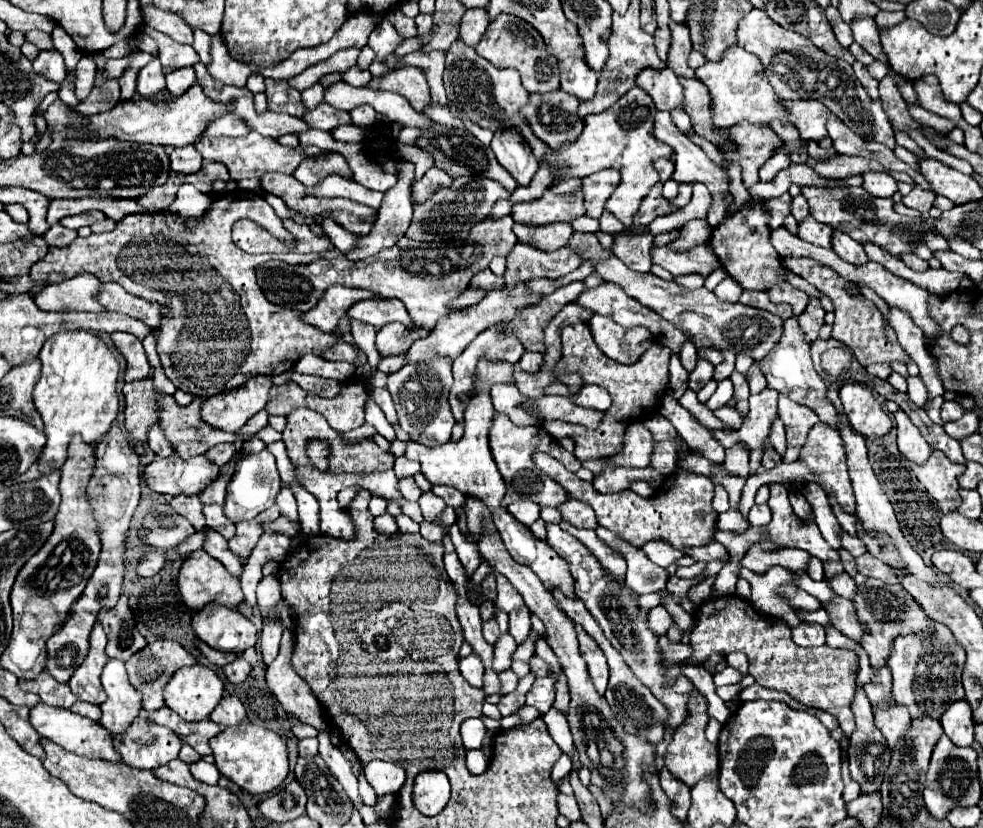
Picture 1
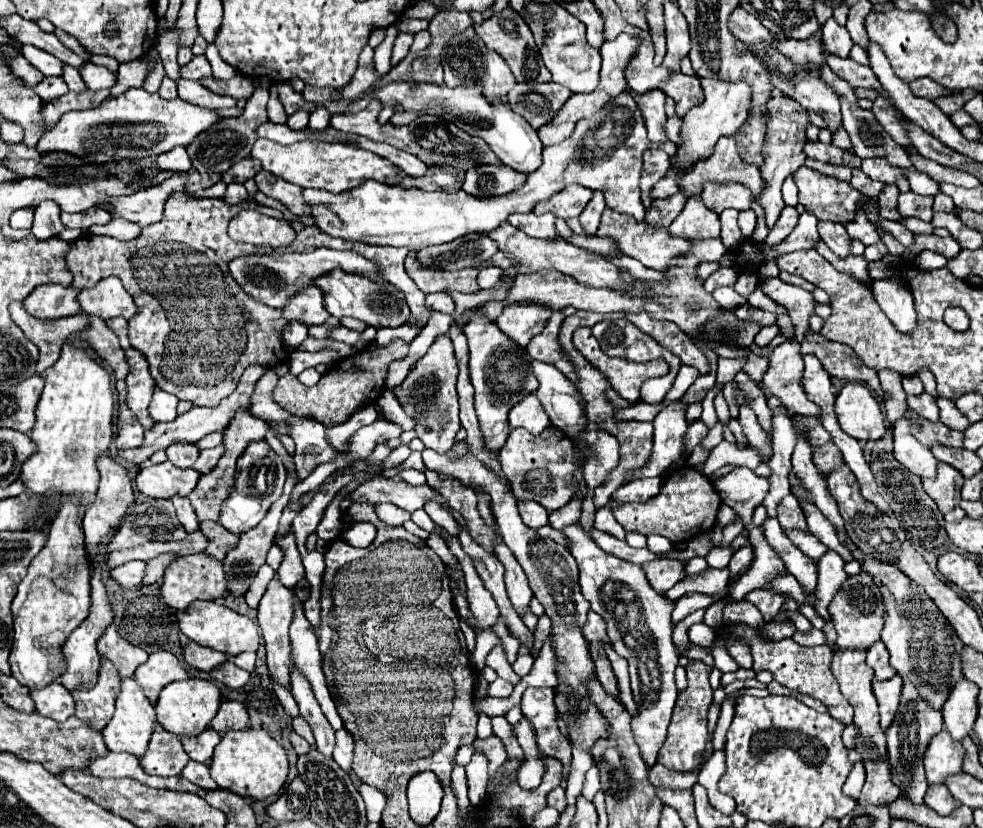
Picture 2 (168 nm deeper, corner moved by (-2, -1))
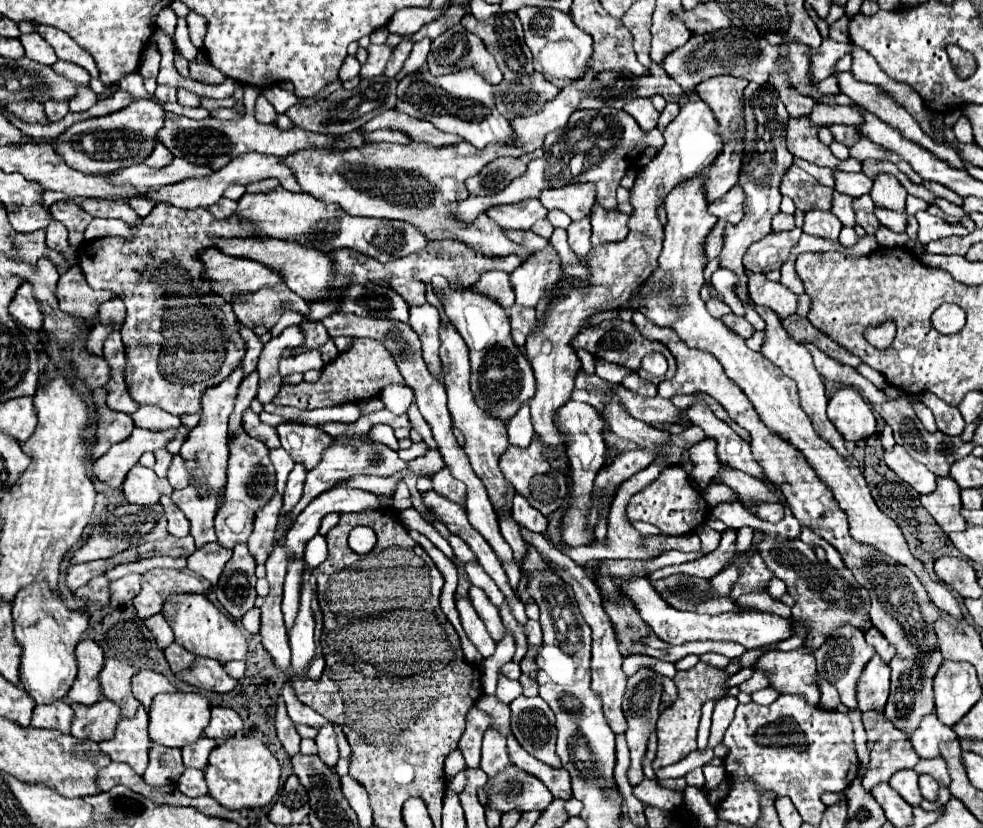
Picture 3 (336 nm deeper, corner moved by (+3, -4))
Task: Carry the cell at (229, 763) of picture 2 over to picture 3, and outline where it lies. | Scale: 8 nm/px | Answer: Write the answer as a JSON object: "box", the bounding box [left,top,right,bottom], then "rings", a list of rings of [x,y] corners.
{"box":[204,736,280,810],"rings":[[[236,736],[214,748],[208,766],[204,770],[208,794],[228,810],[264,808],[270,804],[280,788],[280,764],[274,754],[258,740],[250,736]]]}

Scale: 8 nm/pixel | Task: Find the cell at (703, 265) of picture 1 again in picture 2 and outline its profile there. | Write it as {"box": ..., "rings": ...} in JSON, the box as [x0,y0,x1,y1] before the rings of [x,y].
{"box":[597,209,693,271],"rings":[[[605,209],[603,217],[601,217],[601,225],[599,225],[599,231],[597,231],[599,237],[613,237],[621,249],[623,255],[629,255],[633,259],[639,259],[645,267],[651,267],[651,269],[659,269],[659,271],[667,271],[671,261],[689,253],[693,243],[691,241],[685,241],[685,239],[673,239],[669,237],[667,229],[649,229],[645,223],[637,223],[633,217],[627,217],[627,215],[621,215],[617,211],[611,211],[611,209]]]}

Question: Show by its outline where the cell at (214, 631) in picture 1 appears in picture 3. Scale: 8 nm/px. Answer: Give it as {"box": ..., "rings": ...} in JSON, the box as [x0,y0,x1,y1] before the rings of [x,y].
{"box":[162,594,248,664],"rings":[[[202,594],[170,596],[162,606],[162,614],[174,632],[174,642],[186,648],[188,652],[192,652],[194,656],[214,658],[220,664],[246,658],[246,652],[248,652],[246,638],[242,636],[238,626],[230,618],[226,618],[206,596]]]}

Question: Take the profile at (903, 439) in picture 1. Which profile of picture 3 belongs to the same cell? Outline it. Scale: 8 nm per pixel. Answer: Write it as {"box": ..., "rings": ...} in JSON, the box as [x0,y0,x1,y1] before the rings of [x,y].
{"box":[884,446,936,494],"rings":[[[894,446],[892,452],[884,454],[890,470],[898,474],[900,480],[910,484],[918,494],[930,494],[936,488],[936,476],[920,462],[916,462],[902,446]]]}

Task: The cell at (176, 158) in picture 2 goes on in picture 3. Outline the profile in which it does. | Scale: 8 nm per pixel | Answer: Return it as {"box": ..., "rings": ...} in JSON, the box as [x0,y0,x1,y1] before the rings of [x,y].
{"box":[144,144,174,168],"rings":[[[156,144],[154,150],[152,150],[152,154],[144,160],[144,164],[150,166],[150,168],[164,168],[166,164],[170,164],[172,158],[174,156],[170,156],[170,150],[162,148],[162,144]]]}

